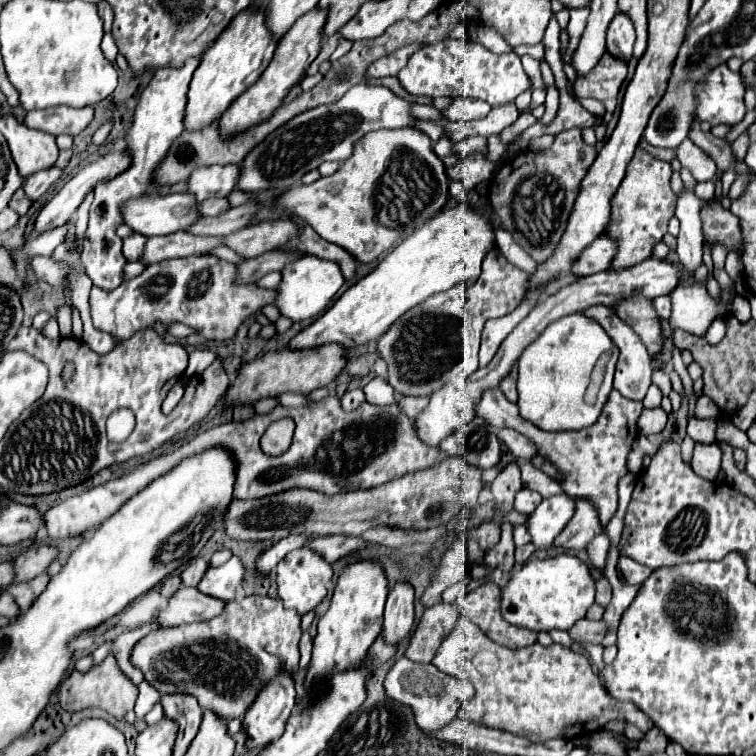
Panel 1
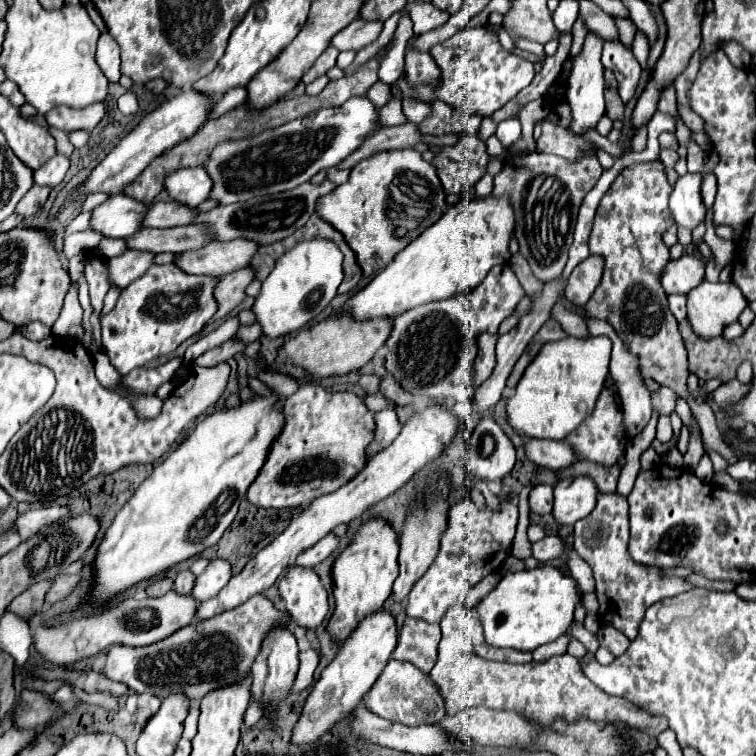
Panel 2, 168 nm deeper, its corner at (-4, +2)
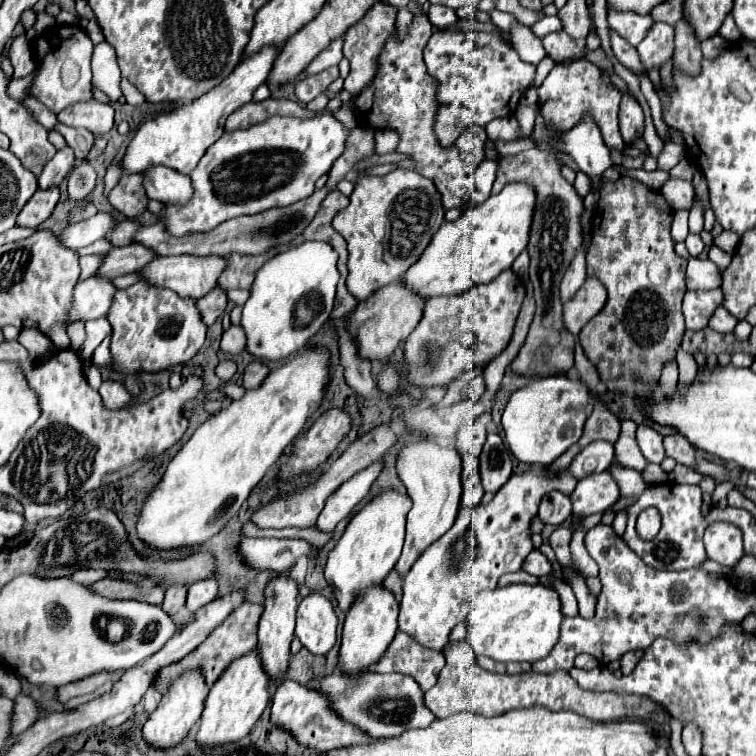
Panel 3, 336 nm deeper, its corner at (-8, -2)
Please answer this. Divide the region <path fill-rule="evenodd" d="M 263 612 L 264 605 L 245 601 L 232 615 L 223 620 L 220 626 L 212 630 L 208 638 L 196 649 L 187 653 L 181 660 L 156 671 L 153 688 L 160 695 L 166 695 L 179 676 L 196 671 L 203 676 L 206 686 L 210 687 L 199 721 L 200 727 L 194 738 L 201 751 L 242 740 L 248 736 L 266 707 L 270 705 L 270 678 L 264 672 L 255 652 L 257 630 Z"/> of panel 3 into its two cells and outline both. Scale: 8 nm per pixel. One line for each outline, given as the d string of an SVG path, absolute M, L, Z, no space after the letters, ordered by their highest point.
M245 601L241 604L235 612L232 612L226 620L223 620L220 626L212 630L212 633L198 645L196 649L192 650L181 658L160 668L156 671L153 688L160 695L166 695L170 686L177 680L179 676L185 673L196 672L203 676L206 686L212 687L218 678L222 677L226 668L234 663L234 660L242 656L247 656L255 651L257 647L257 630L259 620L264 612L264 605L255 604Z
M255 651L234 660L234 663L226 668L222 677L210 687L208 696L205 698L204 710L199 721L200 727L194 738L199 749L207 751L248 736L266 707L270 705L269 683L270 678L264 672Z

